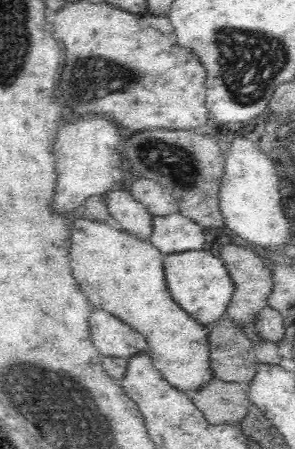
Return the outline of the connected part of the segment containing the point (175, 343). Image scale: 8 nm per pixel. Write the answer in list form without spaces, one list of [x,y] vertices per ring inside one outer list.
[[[120,187],[110,189],[106,198],[110,215],[117,220],[117,226],[113,227],[98,220],[74,219],[72,249],[69,253],[74,277],[94,307],[114,315],[146,338],[150,346],[148,355],[154,367],[170,385],[184,393],[196,392],[215,377],[210,357],[209,327],[186,313],[168,290],[164,265],[167,255],[150,242],[154,214],[136,201],[130,191],[124,191]]]

